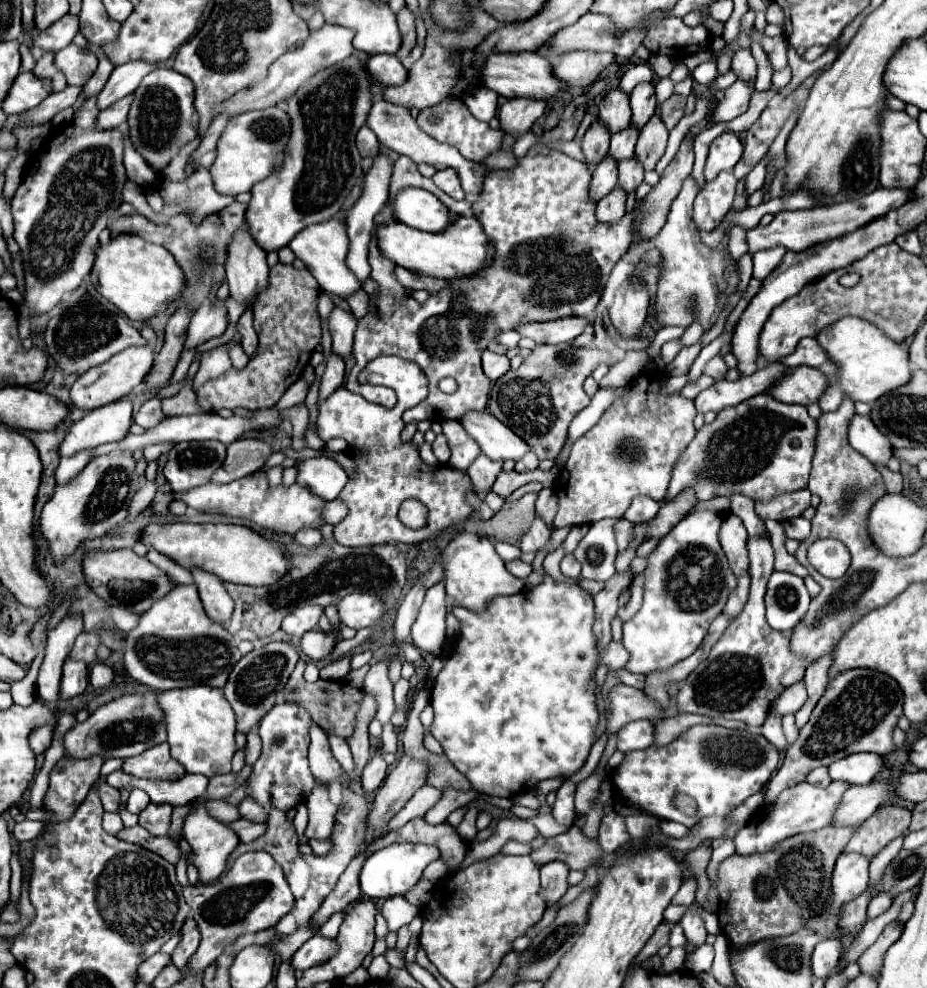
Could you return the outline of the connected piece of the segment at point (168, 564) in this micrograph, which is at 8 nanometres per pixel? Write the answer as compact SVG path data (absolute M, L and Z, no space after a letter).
M150 547L150 551L148 551L148 561L152 561L154 565L158 565L160 569L164 569L166 573L168 573L168 577L174 581L174 583L178 583L178 585L186 585L186 583L192 583L192 573L188 571L188 569L184 569L182 565L178 565L176 561L172 561L170 557L166 557L166 555L162 555L162 553L158 553L156 549L152 549Z

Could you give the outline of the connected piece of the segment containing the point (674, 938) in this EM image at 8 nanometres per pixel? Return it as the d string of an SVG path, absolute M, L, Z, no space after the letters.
M676 925L676 927L672 929L672 933L670 933L670 947L684 947L686 953L692 953L692 951L694 951L694 949L690 949L690 943L686 943L680 925Z

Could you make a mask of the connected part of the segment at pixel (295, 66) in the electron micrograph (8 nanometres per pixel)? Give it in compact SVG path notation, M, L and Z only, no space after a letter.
M324 23L320 29L310 31L308 39L304 41L302 47L284 53L278 61L274 61L266 73L266 77L262 81L258 81L258 85L252 85L250 89L242 89L242 93L238 93L238 97L232 97L230 101L224 101L222 105L218 105L218 109L214 109L214 115L222 115L222 113L230 113L230 115L238 115L244 111L256 111L256 109L266 109L266 107L274 107L280 101L288 99L304 81L308 81L316 71L330 67L346 57L350 57L354 53L352 47L352 31L340 25L330 25Z

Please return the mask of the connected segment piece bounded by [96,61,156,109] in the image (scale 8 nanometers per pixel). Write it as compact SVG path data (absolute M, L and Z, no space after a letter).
M132 61L126 65L114 67L110 79L106 81L104 89L96 97L98 109L106 109L112 103L120 101L122 97L134 93L136 87L140 85L140 81L144 79L144 75L148 75L152 69L156 69L156 65L146 63L146 61Z

